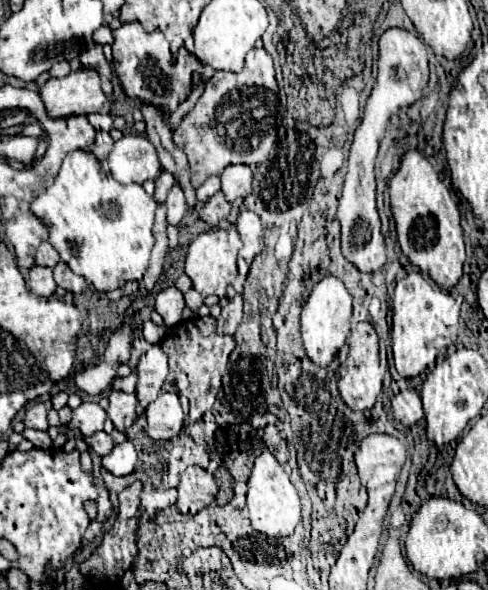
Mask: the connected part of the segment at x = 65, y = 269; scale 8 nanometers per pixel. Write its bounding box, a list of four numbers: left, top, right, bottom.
[53,262,87,294]

